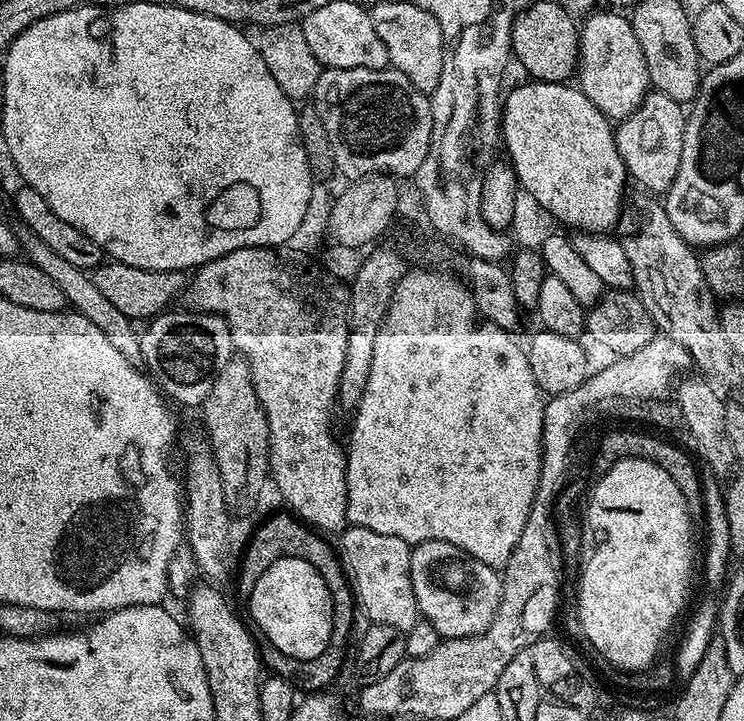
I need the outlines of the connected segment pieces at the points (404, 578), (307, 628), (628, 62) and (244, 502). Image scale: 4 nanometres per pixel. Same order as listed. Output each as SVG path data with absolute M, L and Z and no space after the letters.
M349 526L339 533L338 540L338 555L340 557L340 565L344 568L344 573L348 575L348 581L352 587L352 599L355 600L357 609L365 616L365 621L368 624L381 624L382 626L394 626L402 633L408 633L418 620L421 619L420 608L416 605L414 598L414 586L410 582L410 554L412 553L413 545L407 544L402 538L394 538L394 534L378 534L378 530L366 530L365 528L357 528Z
M283 556L254 582L254 590L246 597L251 623L264 635L267 643L290 658L318 658L332 637L332 595L322 582L322 574L302 556Z
M616 10L600 11L593 11L580 28L578 87L586 94L586 98L590 98L590 102L594 102L594 106L598 106L598 110L602 110L604 116L613 122L619 122L643 106L650 91L650 74L646 70L646 58L642 54L642 46L638 46L638 34L634 34L631 19L627 15L619 16L621 13Z
M242 358L226 362L222 374L214 381L210 394L202 405L206 439L218 462L218 474L222 478L222 494L226 494L229 513L252 516L255 512L272 514L281 507L280 491L272 481L268 465L268 423L258 394L254 390L254 378L250 366Z

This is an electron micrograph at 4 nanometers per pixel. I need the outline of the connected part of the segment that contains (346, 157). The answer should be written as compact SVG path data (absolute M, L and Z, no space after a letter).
M391 66L383 68L382 70L366 70L365 68L324 68L318 78L318 86L314 93L314 107L316 113L322 118L322 126L326 126L326 134L330 134L330 146L334 146L334 162L336 163L336 172L339 175L348 176L347 178L363 178L365 176L382 176L389 175L393 178L401 178L400 176L408 176L408 178L415 177L416 171L422 166L422 162L426 158L426 154L430 150L430 142L432 141L432 101L425 93L418 90L418 86L414 86L414 82L410 82L410 78L406 78L406 74L402 74L398 69Z

